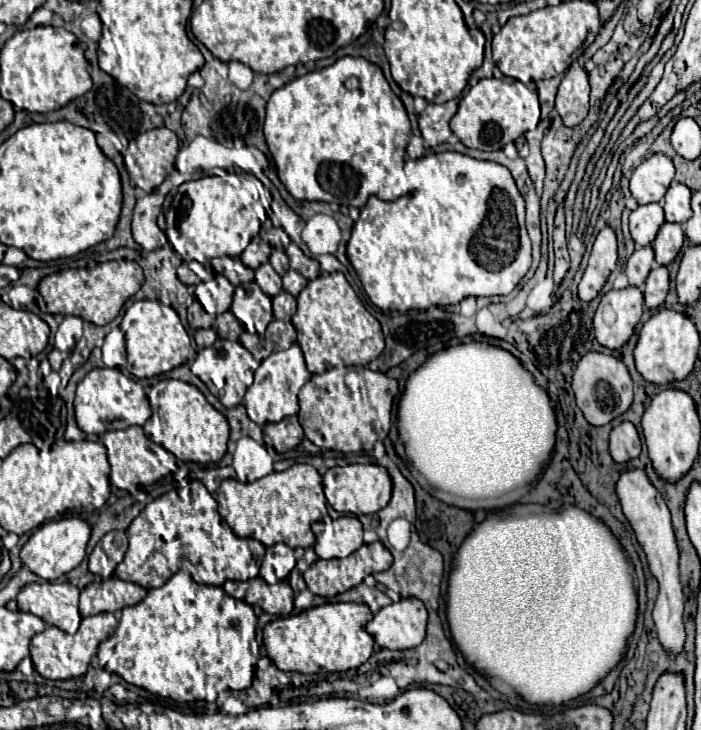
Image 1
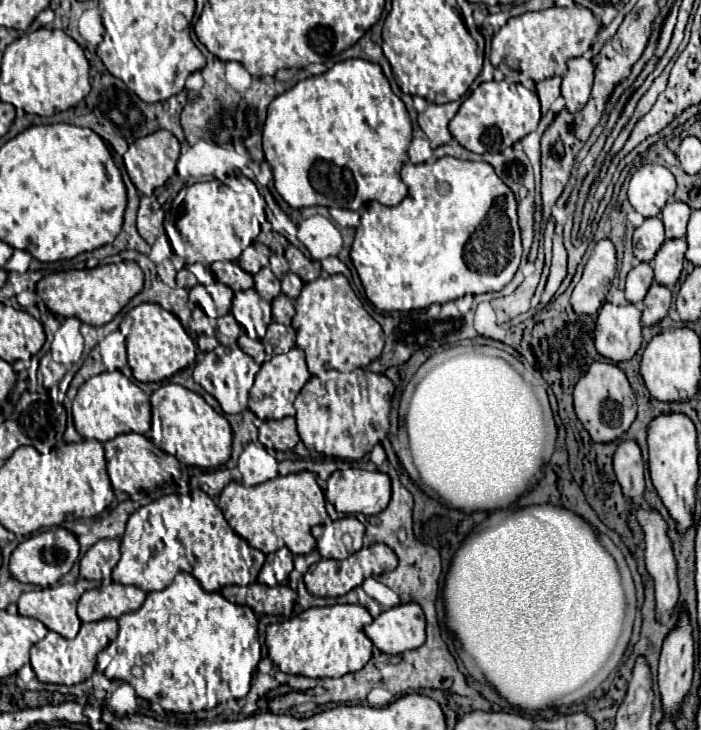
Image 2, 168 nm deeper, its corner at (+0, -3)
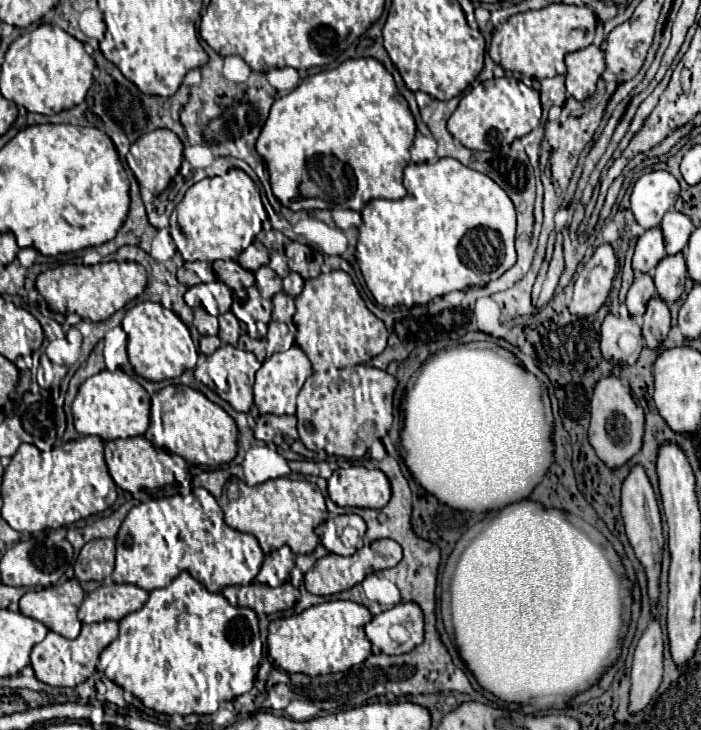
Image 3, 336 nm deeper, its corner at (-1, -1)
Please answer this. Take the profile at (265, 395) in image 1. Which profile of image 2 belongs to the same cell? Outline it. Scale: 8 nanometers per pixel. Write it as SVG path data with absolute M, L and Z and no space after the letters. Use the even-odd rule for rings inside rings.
M291 347L289 353L273 355L269 361L265 361L255 377L255 383L249 391L249 409L259 419L283 419L287 415L295 415L293 401L301 387L309 381L309 371L305 363L305 353L299 347Z

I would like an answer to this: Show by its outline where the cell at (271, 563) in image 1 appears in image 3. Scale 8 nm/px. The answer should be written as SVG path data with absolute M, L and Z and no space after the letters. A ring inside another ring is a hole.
M284 545L265 556L255 582L277 587L287 581L294 566L295 555L287 545Z

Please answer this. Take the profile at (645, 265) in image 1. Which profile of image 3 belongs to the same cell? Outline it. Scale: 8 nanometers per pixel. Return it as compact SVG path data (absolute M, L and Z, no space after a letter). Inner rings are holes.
M636 273L634 283L630 285L628 295L626 295L626 307L628 307L630 315L642 317L644 311L646 311L646 303L654 295L656 295L656 287L654 287L650 273Z

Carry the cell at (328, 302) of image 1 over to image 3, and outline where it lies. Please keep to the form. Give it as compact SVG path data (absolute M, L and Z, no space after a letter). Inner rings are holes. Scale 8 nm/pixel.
M342 269L322 273L304 283L302 293L296 297L296 343L312 361L314 371L334 367L356 367L380 355L386 347L388 331L384 323L368 311L350 275Z

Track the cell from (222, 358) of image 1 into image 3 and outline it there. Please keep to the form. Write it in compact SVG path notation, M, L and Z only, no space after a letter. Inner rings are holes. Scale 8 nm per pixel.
M220 345L212 355L206 357L202 365L194 369L194 375L198 381L202 381L208 389L218 393L224 401L228 401L236 411L250 411L252 409L252 383L254 383L254 373L260 369L260 363L256 361L254 353L242 351L232 345Z

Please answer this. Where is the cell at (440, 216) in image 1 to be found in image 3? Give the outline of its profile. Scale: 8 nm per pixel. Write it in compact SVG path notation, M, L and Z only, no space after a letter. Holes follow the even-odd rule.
M444 157L432 163L410 163L404 169L408 195L398 201L372 199L362 211L362 227L356 245L356 261L364 281L382 307L426 305L434 297L462 291L472 285L486 285L502 277L516 263L516 211L508 193L488 175Z

